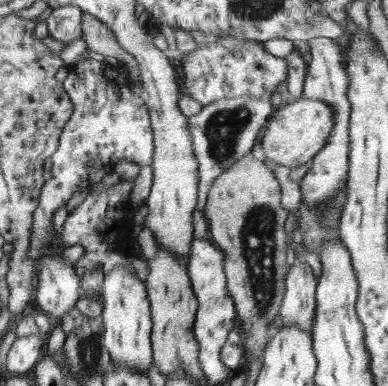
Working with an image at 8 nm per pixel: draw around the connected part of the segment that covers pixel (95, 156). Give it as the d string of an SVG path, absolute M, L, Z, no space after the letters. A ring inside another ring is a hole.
M96 58L79 60L70 67L64 88L73 104L73 113L64 125L58 141L58 149L51 157L51 178L41 188L39 204L33 212L30 243L27 257L34 264L41 247L58 238L53 228L53 213L65 207L75 193L90 189L114 171L119 161L133 161L139 167L151 165L154 157L151 114L145 97L138 97L131 90L130 76L119 74L119 67Z

